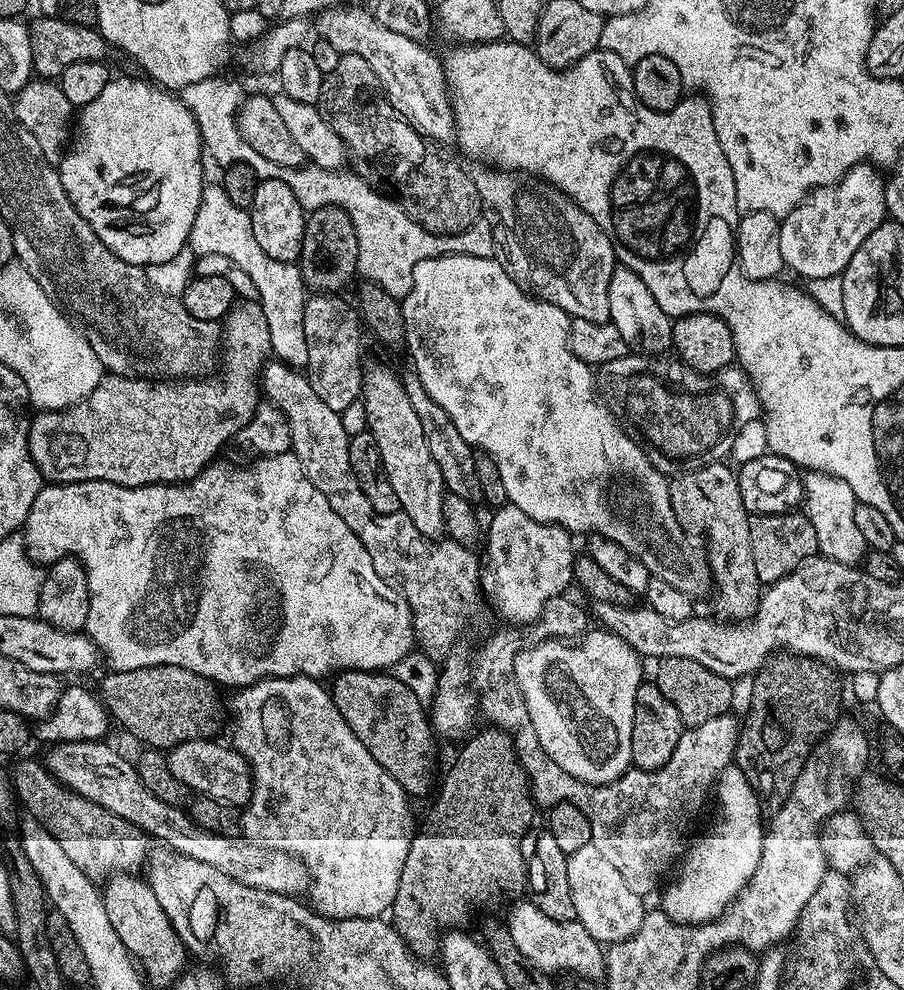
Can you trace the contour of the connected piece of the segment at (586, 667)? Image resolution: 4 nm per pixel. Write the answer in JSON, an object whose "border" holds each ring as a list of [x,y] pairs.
{"border":[[[589,631],[581,642],[546,638],[542,644],[524,648],[514,656],[510,671],[525,700],[526,720],[536,735],[535,743],[574,778],[587,784],[609,784],[627,772],[632,764],[632,727],[638,686],[645,679],[642,657],[618,634]]]}

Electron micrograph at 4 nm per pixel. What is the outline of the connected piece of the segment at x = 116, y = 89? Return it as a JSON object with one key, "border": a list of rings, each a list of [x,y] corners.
{"border":[[[128,76],[109,79],[106,90],[102,90],[94,102],[79,109],[74,139],[58,161],[62,186],[78,214],[90,222],[92,232],[98,234],[101,242],[114,250],[122,262],[141,266],[170,262],[174,254],[186,247],[190,226],[194,226],[194,214],[198,214],[206,187],[195,118],[171,91],[144,80],[131,80]]]}

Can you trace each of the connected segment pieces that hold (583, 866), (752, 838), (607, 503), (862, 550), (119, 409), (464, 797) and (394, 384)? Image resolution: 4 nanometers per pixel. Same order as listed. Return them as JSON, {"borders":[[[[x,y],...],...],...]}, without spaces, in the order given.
{"borders":[[[[594,845],[582,846],[568,856],[566,878],[570,878],[570,898],[574,898],[576,920],[601,945],[611,946],[630,938],[642,926],[646,911],[645,901],[622,879],[618,866],[614,866]]],[[[747,782],[724,783],[717,783],[714,789],[715,799],[720,799],[724,807],[716,836],[695,837],[682,857],[680,877],[663,889],[662,910],[680,924],[705,924],[718,919],[758,870],[758,858],[762,858],[766,820],[760,817],[762,801],[756,789]]],[[[448,255],[438,256],[432,258],[426,258],[425,261],[418,262],[414,266],[413,270],[413,282],[410,286],[410,290],[405,294],[401,303],[402,317],[405,319],[405,345],[406,351],[412,355],[412,364],[414,367],[414,375],[417,376],[422,382],[422,386],[426,390],[426,394],[430,394],[430,398],[434,398],[434,402],[438,402],[438,406],[442,406],[442,410],[446,410],[446,414],[450,414],[450,418],[454,422],[454,426],[458,430],[458,434],[462,434],[464,441],[472,447],[473,450],[482,451],[481,453],[487,454],[494,463],[498,466],[498,474],[502,478],[502,486],[506,486],[506,494],[508,495],[508,503],[513,504],[518,510],[522,510],[522,514],[526,514],[530,518],[534,518],[539,524],[556,524],[559,528],[565,528],[566,531],[579,534],[579,532],[596,532],[597,537],[612,540],[613,543],[619,544],[622,548],[629,550],[637,550],[641,548],[642,551],[648,552],[647,559],[650,561],[651,567],[654,569],[655,575],[661,576],[666,582],[670,582],[674,586],[678,586],[683,592],[688,593],[693,598],[699,598],[704,591],[713,583],[711,571],[707,567],[701,566],[701,568],[692,568],[692,564],[688,561],[688,540],[684,537],[684,531],[686,531],[685,525],[680,519],[674,514],[674,506],[670,502],[670,480],[665,473],[659,472],[658,469],[652,465],[652,459],[648,457],[647,451],[633,437],[629,436],[627,431],[622,427],[617,415],[608,407],[607,403],[602,399],[601,393],[598,391],[598,380],[594,375],[593,369],[584,361],[580,361],[571,350],[570,334],[571,324],[573,317],[569,316],[567,312],[562,311],[557,304],[551,304],[545,300],[539,298],[533,298],[527,296],[522,289],[516,285],[516,280],[499,264],[495,258],[489,258],[487,256],[472,256],[472,255]]],[[[811,470],[803,473],[804,498],[803,511],[806,513],[810,526],[814,526],[814,534],[818,538],[819,555],[830,558],[834,562],[859,565],[866,556],[866,545],[862,533],[854,522],[854,510],[857,498],[854,490],[842,482],[842,478],[834,478],[825,472]]],[[[244,302],[233,307],[222,324],[222,368],[224,364],[224,377],[217,384],[204,384],[208,382],[153,382],[148,378],[133,378],[130,376],[105,375],[101,379],[100,385],[92,391],[87,400],[80,400],[71,408],[63,409],[59,412],[37,411],[31,417],[28,425],[28,449],[38,466],[41,477],[45,481],[54,484],[73,484],[74,482],[86,482],[87,480],[101,480],[102,482],[114,482],[118,486],[127,488],[141,488],[147,484],[183,484],[193,480],[200,472],[209,467],[217,459],[216,456],[223,448],[228,439],[239,437],[240,432],[250,422],[252,413],[258,407],[258,400],[255,400],[252,378],[254,372],[261,371],[262,365],[269,359],[270,349],[268,346],[268,331],[266,330],[266,320],[262,314],[259,303]]],[[[488,726],[485,732],[467,737],[469,740],[465,742],[464,749],[457,754],[452,769],[440,784],[440,793],[420,833],[411,837],[406,866],[402,866],[402,878],[398,882],[398,894],[392,903],[390,916],[400,937],[421,958],[431,957],[435,948],[437,951],[442,930],[459,925],[456,923],[483,892],[491,888],[501,888],[504,892],[525,891],[528,871],[526,858],[522,854],[522,842],[533,827],[532,819],[536,816],[538,805],[532,795],[528,774],[520,761],[520,752],[507,734],[499,727]]],[[[382,368],[369,371],[362,385],[362,405],[368,415],[367,431],[371,432],[386,478],[392,487],[392,495],[399,511],[405,512],[422,535],[440,538],[445,535],[442,518],[442,502],[446,495],[442,470],[432,460],[426,434],[422,430],[422,418],[410,402],[407,387]]]]}

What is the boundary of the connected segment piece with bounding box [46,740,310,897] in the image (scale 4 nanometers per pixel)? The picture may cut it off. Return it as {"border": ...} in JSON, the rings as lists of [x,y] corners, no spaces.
{"border":[[[66,742],[53,744],[47,751],[46,767],[65,788],[110,810],[133,829],[141,828],[142,831],[149,832],[161,845],[190,858],[198,858],[198,862],[206,862],[209,866],[214,866],[214,870],[222,870],[222,874],[234,878],[234,882],[242,882],[258,890],[270,890],[294,897],[309,891],[308,865],[299,856],[291,856],[289,852],[277,848],[267,848],[264,844],[257,844],[255,840],[248,840],[243,834],[228,836],[229,834],[199,828],[185,809],[183,812],[176,808],[175,803],[167,804],[162,802],[162,798],[154,798],[154,794],[150,794],[150,790],[142,786],[142,778],[138,778],[135,763],[131,759],[123,760],[108,742]]]}

